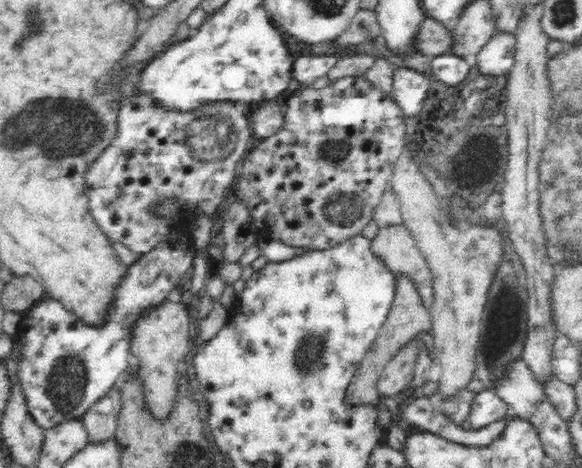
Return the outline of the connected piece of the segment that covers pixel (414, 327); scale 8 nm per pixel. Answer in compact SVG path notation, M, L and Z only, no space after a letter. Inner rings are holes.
M405 275L397 276L396 282L397 292L394 296L395 302L391 306L391 314L389 314L387 322L383 324L379 337L375 339L371 352L358 365L347 390L345 390L344 402L351 407L376 404L380 399L376 386L384 367L400 352L404 345L411 342L418 334L429 332L432 328L429 308L423 305L422 299L414 288L415 282Z

